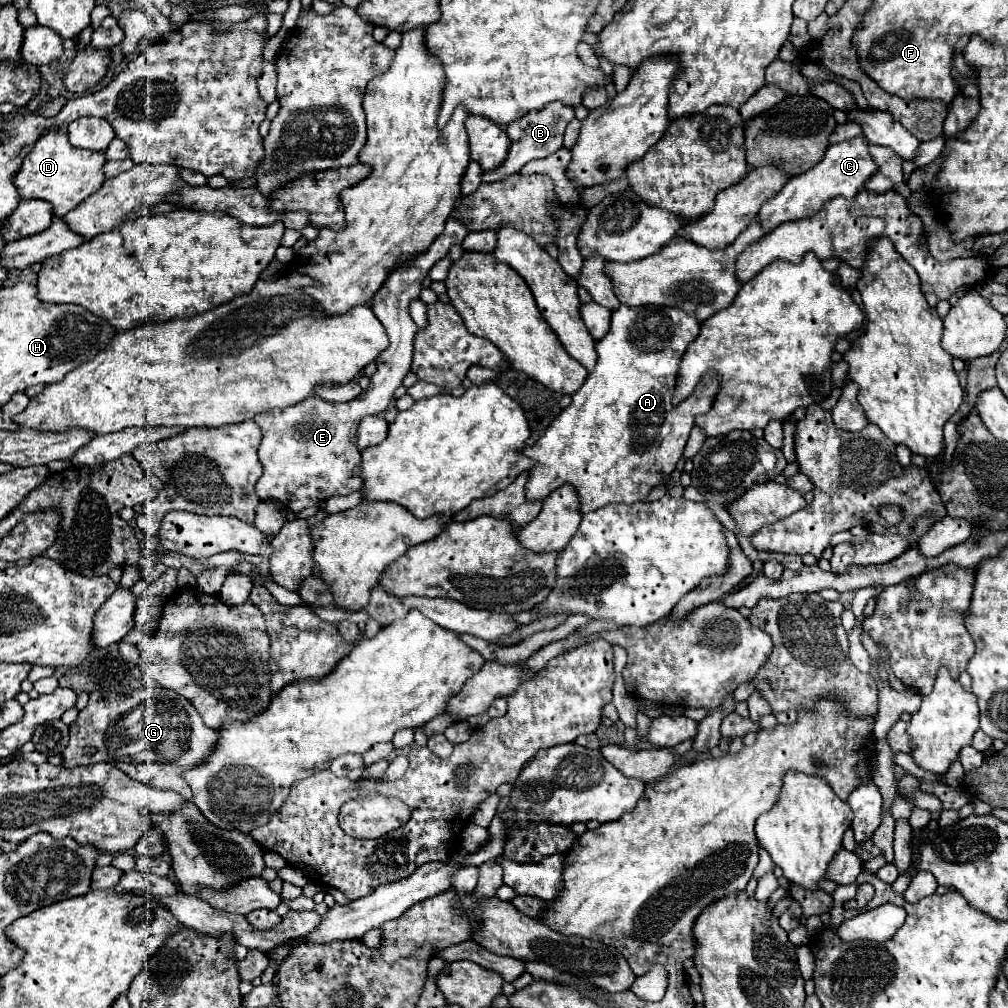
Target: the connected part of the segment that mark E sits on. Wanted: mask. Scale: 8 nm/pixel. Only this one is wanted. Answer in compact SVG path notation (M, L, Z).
M449 217L445 231L433 241L433 245L405 267L393 271L375 295L373 313L389 335L389 347L375 359L377 373L371 377L367 393L361 393L347 403L329 403L321 401L319 397L311 397L287 409L273 409L255 417L263 431L259 447L263 475L255 483L255 493L259 499L275 499L283 503L287 511L299 513L301 509L325 501L327 497L351 495L361 489L363 481L353 477L353 469L361 463L361 453L357 449L357 427L367 415L383 413L391 405L395 389L411 369L417 325L409 315L409 303L419 297L421 281L429 275L431 267L449 253L451 245L461 245L467 233L469 231L461 221Z

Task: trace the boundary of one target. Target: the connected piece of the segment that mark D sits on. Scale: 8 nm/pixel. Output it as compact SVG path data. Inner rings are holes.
M47 131L39 137L33 149L25 155L21 169L15 177L15 187L21 199L43 199L53 207L53 215L63 217L71 209L75 209L83 199L93 195L97 187L103 185L103 163L105 155L89 149L75 149L69 145L67 135L61 131Z

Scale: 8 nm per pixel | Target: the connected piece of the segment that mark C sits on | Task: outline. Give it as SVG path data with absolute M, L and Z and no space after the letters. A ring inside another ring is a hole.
M855 137L837 145L831 145L823 157L821 163L817 163L813 169L805 171L803 175L797 177L789 177L789 181L785 183L785 187L769 201L763 203L757 221L763 223L761 227L765 227L765 233L769 233L771 229L779 227L785 221L795 221L795 219L803 219L803 217L813 217L825 201L833 199L833 197L855 197L857 191L865 185L865 181L877 171L875 161L871 159L871 155L867 153L867 141L863 137Z

